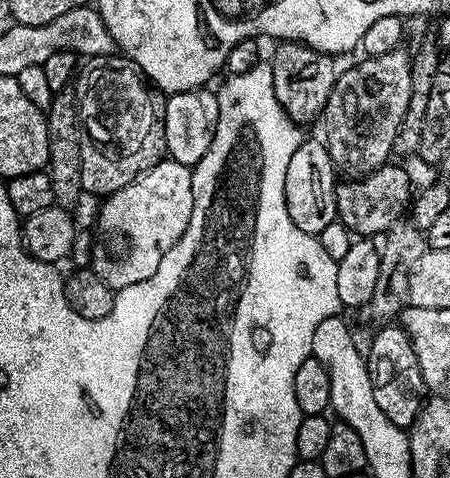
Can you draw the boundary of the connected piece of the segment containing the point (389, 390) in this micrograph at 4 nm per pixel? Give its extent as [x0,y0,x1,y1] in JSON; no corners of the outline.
[365,326,428,429]

